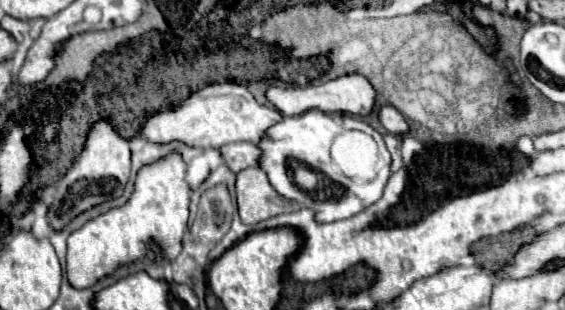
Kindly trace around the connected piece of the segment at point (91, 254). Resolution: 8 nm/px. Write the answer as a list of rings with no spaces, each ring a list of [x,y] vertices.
[[[172,152],[138,170],[134,192],[120,208],[88,220],[84,226],[68,236],[66,250],[66,276],[72,288],[90,288],[98,280],[110,276],[124,264],[148,258],[148,246],[156,244],[162,252],[162,264],[170,264],[182,250],[182,236],[188,224],[190,188],[184,180],[186,162],[178,152]]]

